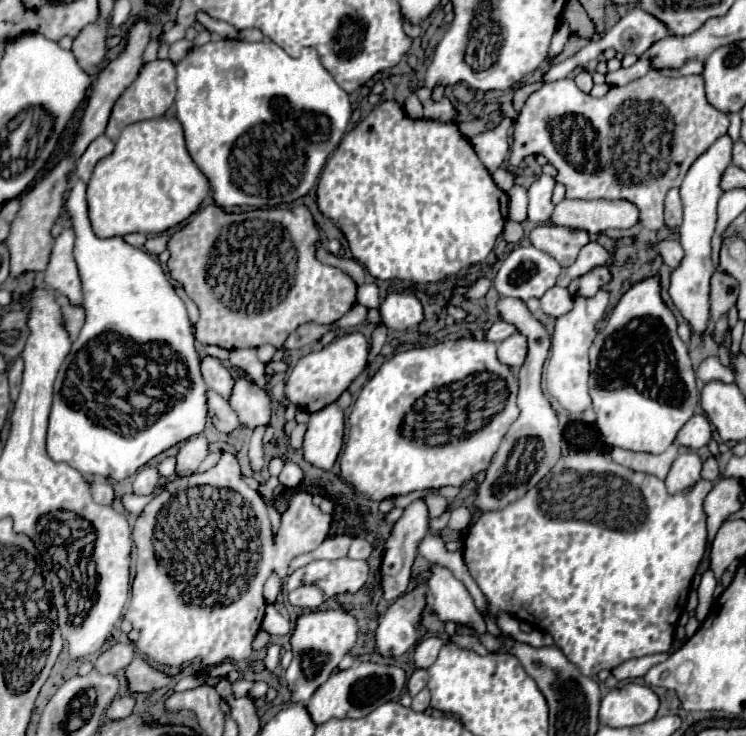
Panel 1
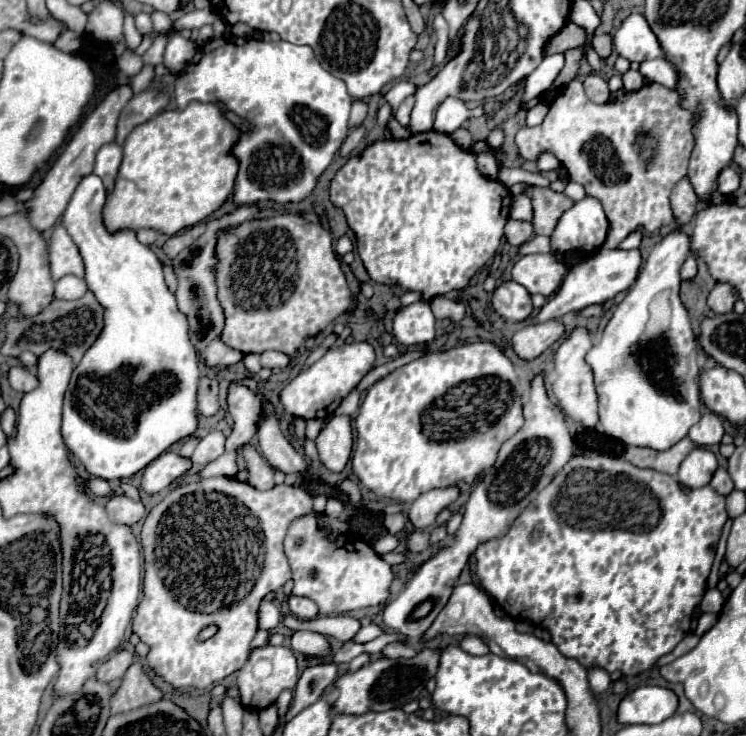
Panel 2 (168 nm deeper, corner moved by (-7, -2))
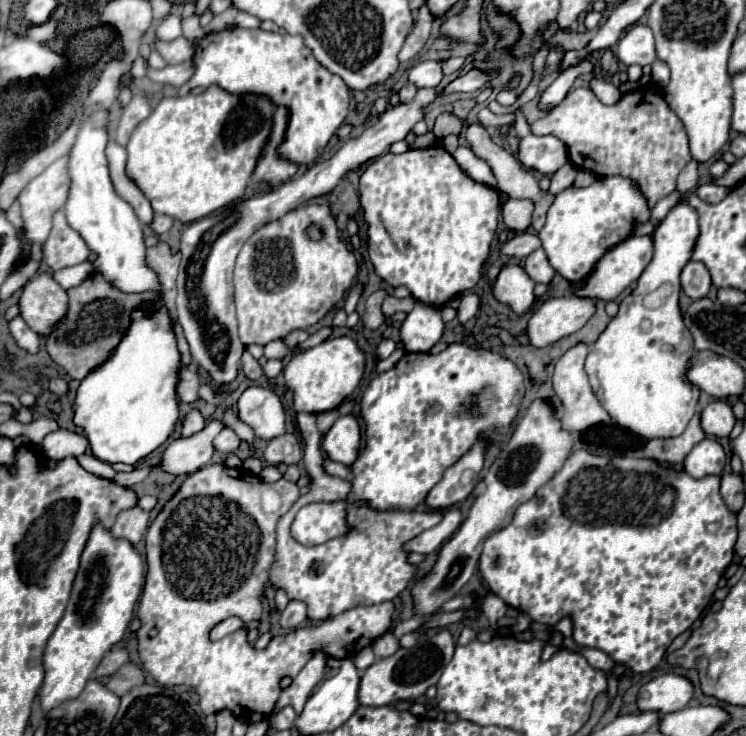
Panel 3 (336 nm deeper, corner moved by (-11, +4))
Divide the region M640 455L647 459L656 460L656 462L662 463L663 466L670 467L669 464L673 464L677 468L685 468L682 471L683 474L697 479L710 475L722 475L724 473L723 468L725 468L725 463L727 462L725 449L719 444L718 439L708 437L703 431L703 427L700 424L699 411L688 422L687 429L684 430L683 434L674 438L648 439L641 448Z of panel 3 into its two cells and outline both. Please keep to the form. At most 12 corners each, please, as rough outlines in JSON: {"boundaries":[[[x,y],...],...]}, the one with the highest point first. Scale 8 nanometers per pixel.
{"boundaries":[[[698,411],[683,434],[648,439],[640,455],[679,468],[708,435]],[[705,437],[691,449],[680,468],[699,479],[722,475],[725,449]]]}

